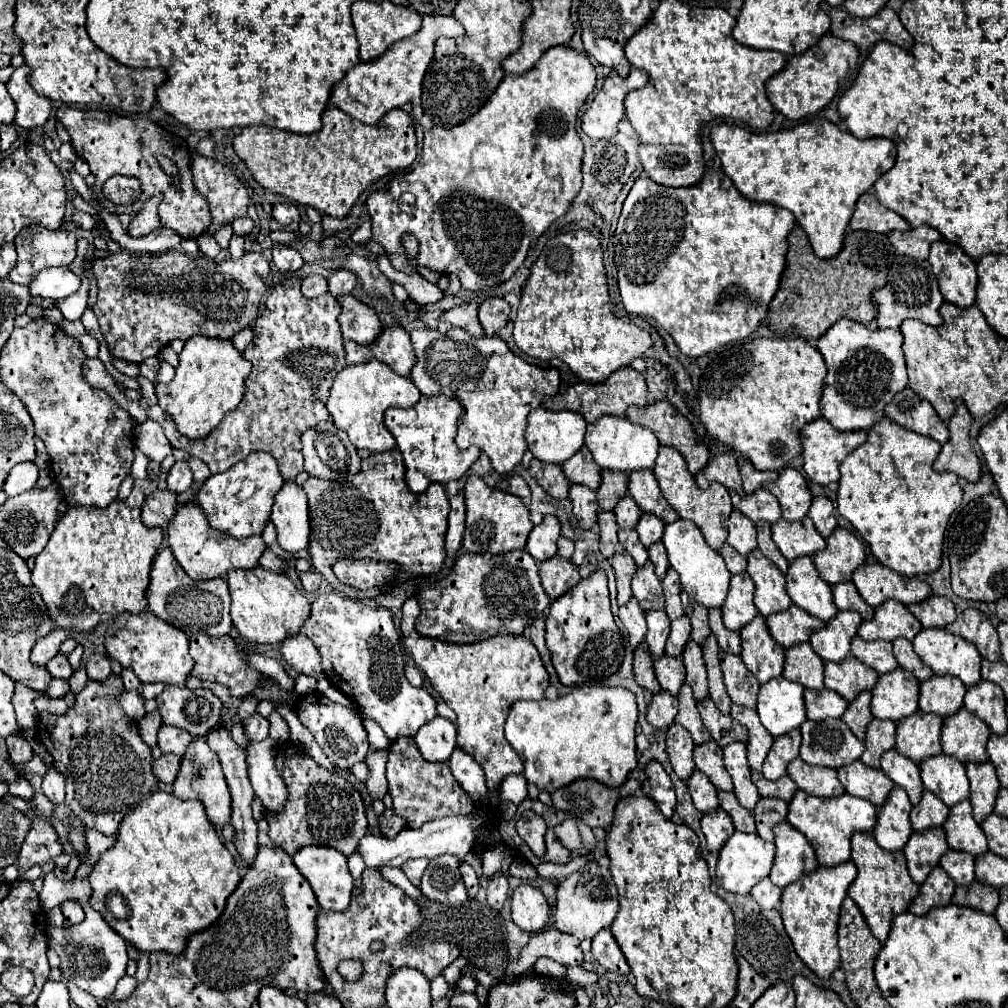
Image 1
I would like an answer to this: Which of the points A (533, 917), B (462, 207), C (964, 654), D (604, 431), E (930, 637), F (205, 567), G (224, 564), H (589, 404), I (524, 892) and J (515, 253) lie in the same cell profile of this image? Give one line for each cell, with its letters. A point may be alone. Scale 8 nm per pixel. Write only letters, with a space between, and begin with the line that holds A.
A I
B J
C E
D
F G
H

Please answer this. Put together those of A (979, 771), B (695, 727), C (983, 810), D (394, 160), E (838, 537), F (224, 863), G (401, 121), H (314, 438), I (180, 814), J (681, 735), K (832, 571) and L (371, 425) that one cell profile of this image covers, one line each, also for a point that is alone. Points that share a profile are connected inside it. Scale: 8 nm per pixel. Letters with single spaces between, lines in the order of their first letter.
A C
B
D G
E K
F I
H
J
L

